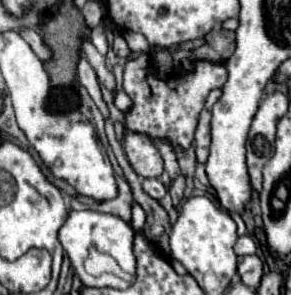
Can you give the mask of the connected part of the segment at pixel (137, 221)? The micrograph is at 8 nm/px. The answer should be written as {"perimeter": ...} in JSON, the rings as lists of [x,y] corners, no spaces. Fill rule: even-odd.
{"perimeter":[[[132,204],[132,228],[137,233],[138,231],[142,231],[144,224],[146,222],[146,213],[143,208],[137,204]]]}

